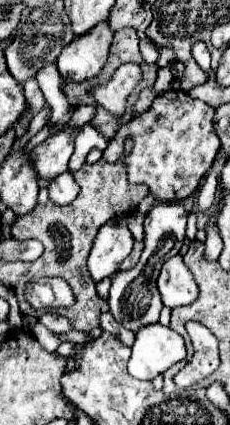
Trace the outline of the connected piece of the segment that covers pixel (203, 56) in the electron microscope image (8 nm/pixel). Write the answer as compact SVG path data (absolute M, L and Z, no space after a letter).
M195 43L195 45L193 45L193 57L195 57L195 61L199 63L199 67L201 67L203 71L209 69L211 55L209 55L209 49L207 49L205 43Z

